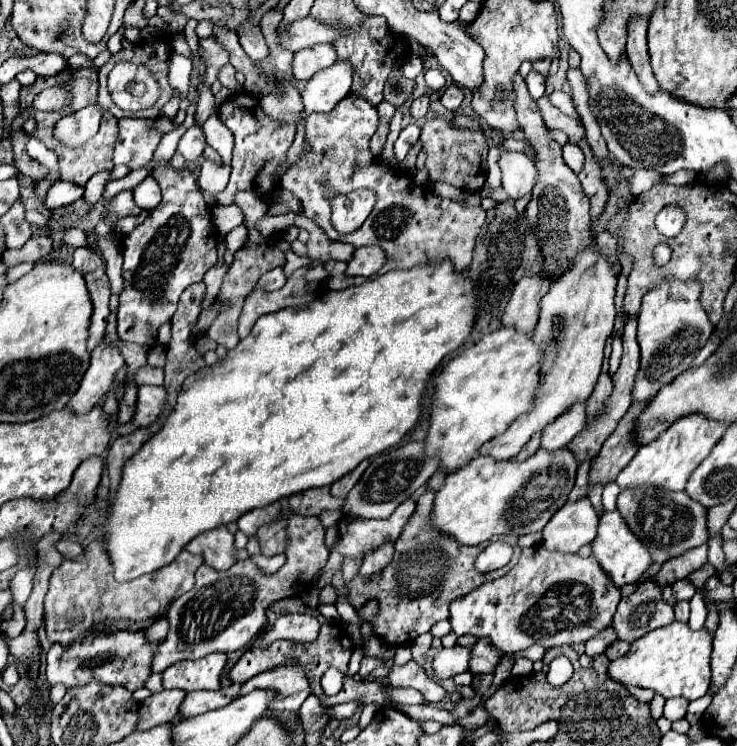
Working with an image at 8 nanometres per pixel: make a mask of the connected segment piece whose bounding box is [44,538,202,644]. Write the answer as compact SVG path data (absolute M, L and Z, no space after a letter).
M96 538L88 544L84 558L78 558L74 562L62 560L62 564L52 572L50 590L44 600L46 636L50 642L66 644L88 630L144 630L168 612L172 600L176 600L194 586L194 572L200 564L200 556L182 550L172 564L122 584L114 580L112 562L106 552L104 540Z

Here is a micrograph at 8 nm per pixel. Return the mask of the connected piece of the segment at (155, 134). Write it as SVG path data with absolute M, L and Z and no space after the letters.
M122 118L118 120L118 140L114 150L114 164L126 164L130 170L138 170L150 164L154 150L162 140L162 132L156 130L156 118Z

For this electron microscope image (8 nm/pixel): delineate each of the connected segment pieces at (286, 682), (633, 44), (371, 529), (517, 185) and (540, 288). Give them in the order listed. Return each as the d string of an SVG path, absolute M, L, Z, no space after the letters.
M284 662L276 668L270 668L248 682L242 684L242 694L248 694L256 688L276 688L278 698L270 706L272 710L292 710L298 712L302 702L312 694L310 690L310 680L304 672L304 666L300 662Z
M634 16L628 24L628 42L626 42L626 54L632 62L632 68L636 70L640 82L644 82L644 88L648 92L658 90L658 82L650 64L648 44L646 44L646 30L648 30L648 18L646 16Z
M408 498L408 500L402 502L402 504L396 508L396 512L394 512L390 518L386 518L386 520L360 520L360 518L356 518L356 520L352 520L350 524L346 524L346 518L344 518L344 520L340 522L340 544L330 552L330 560L328 560L326 568L318 574L318 578L316 578L316 588L324 588L326 584L330 584L332 574L334 574L336 570L340 570L340 564L342 564L342 558L344 558L344 556L362 558L360 554L364 554L364 552L368 552L368 550L372 550L372 548L384 544L384 542L394 542L394 540L400 536L400 530L402 530L402 526L406 524L406 520L410 518L410 514L414 512L414 508L416 508L416 502L414 502L412 498Z
M496 140L496 148L500 150L500 170L502 170L502 188L508 196L520 198L532 192L536 182L536 166L524 152L510 152L504 146L504 140Z
M540 274L524 276L512 292L512 298L504 310L502 324L514 326L516 330L532 332L538 322L540 312L540 298L548 292L550 280L542 278Z

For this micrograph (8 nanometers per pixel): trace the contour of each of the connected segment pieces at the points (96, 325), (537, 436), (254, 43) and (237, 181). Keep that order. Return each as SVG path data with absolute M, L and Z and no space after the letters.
M76 248L72 266L84 274L84 280L88 284L88 292L94 304L92 320L90 320L90 338L88 338L88 350L94 350L94 346L102 340L108 320L108 298L110 298L110 280L106 276L106 264L94 252L92 248Z
M541 432L535 433L515 457L515 460L524 460L524 458L532 456L540 448L541 437Z
M242 22L236 30L240 34L240 44L244 48L244 52L252 58L252 60L264 60L268 54L268 46L266 40L260 32L258 26L248 26L246 22Z
M236 92L220 106L222 124L234 134L234 152L232 152L232 176L220 194L214 194L214 204L230 206L234 204L234 196L242 190L254 192L264 200L272 198L278 192L280 168L286 160L286 152L294 142L296 122L276 122L260 107L260 100L250 96L248 92Z

